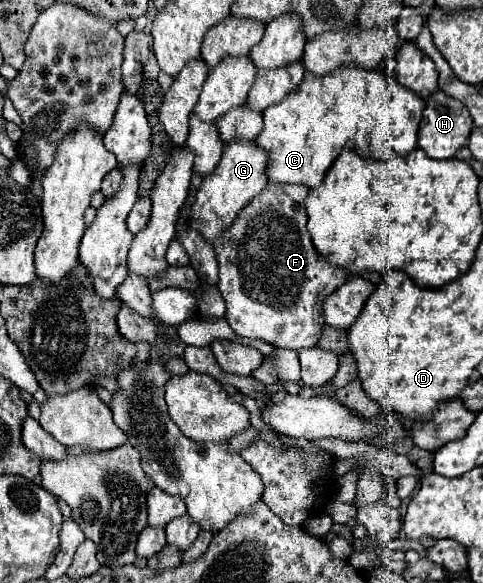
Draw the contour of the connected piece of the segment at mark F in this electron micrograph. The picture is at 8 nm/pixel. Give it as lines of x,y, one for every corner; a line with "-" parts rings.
286,184
268,186
262,194
254,196
236,216
236,220
222,232
222,236
214,242
214,252
220,268
218,290
226,302
226,322
238,336
258,338
278,348
312,348
318,344
318,338
324,328
322,302
328,294
332,294
342,282
346,282
348,272
340,266
330,264
322,254
316,252
310,232
306,228
306,212
304,200
308,196
306,186

